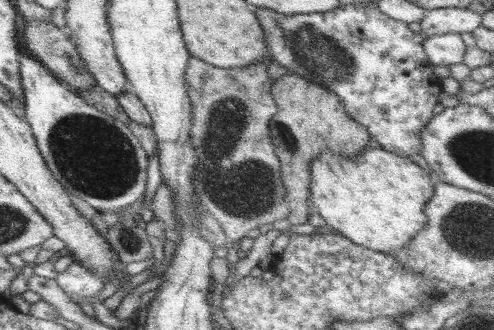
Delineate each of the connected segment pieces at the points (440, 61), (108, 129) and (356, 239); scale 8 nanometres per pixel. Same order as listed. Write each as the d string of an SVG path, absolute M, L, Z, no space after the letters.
M437 34L423 40L423 49L432 65L450 66L463 62L467 49L460 34Z
M26 52L19 60L19 75L23 88L24 120L30 126L36 146L52 176L72 197L95 211L116 213L121 208L139 205L146 191L149 158L129 127L86 104L75 90L67 89L39 60Z
M366 148L360 155L345 158L342 155L322 153L310 167L311 204L327 226L351 240L357 246L386 255L402 251L427 223L425 206L434 194L432 178L426 170L409 158L397 156L382 148Z

